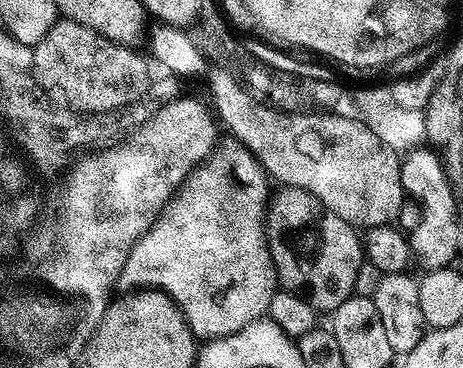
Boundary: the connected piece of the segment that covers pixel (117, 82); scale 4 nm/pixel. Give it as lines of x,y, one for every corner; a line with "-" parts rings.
57,20
31,52
29,70
48,92
59,90
64,103
85,113
122,111
149,90
147,62
136,49
118,46
76,22

